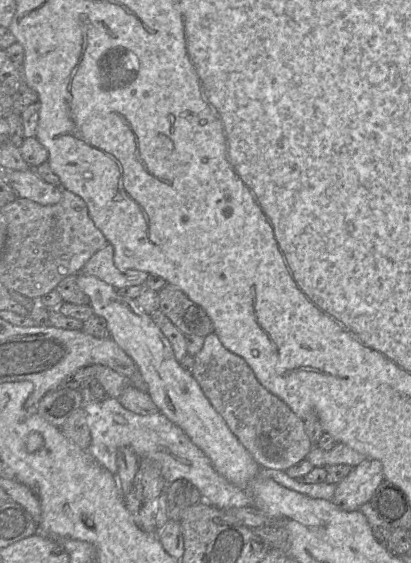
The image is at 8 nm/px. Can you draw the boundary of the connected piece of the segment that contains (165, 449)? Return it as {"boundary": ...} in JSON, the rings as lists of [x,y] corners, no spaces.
{"boundary":[[[88,388],[82,390],[83,408],[87,414],[87,423],[91,433],[90,454],[111,473],[117,474],[116,453],[121,447],[131,447],[141,458],[157,461],[167,484],[178,479],[192,483],[200,492],[202,500],[217,508],[233,508],[251,506],[251,497],[241,488],[231,484],[216,472],[209,458],[198,448],[187,434],[166,416],[158,412],[154,415],[134,413],[118,401],[117,398],[106,397],[95,400]]]}

